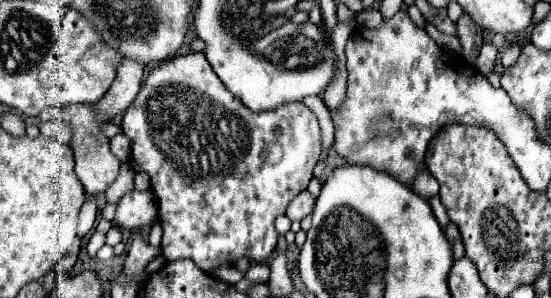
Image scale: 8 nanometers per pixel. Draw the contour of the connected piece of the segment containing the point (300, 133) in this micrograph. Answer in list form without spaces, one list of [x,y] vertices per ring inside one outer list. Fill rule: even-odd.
[[[204,53],[174,57],[150,71],[140,93],[122,117],[122,133],[132,143],[132,169],[150,177],[158,203],[158,223],[164,231],[160,243],[162,257],[166,263],[190,259],[208,275],[222,265],[236,265],[242,257],[248,257],[250,263],[266,263],[278,241],[274,229],[276,217],[284,215],[288,203],[308,187],[312,169],[322,153],[318,121],[304,103],[252,113],[224,89]],[[274,129],[280,129],[282,135],[276,137]],[[270,141],[278,141],[282,153],[278,159],[260,161]]]

